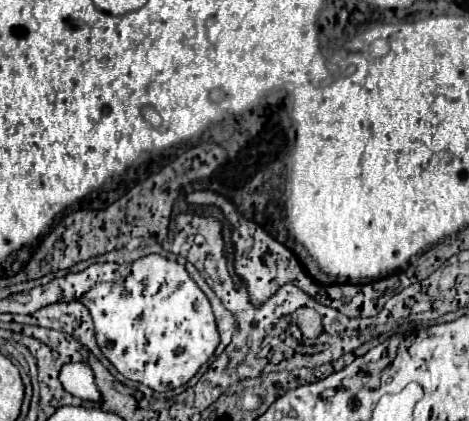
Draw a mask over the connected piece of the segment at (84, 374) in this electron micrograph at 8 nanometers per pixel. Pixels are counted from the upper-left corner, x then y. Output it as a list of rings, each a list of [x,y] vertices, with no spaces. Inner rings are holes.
[[[68,362],[60,370],[60,382],[66,392],[82,398],[82,400],[100,400],[100,392],[94,384],[94,372],[86,362]]]

